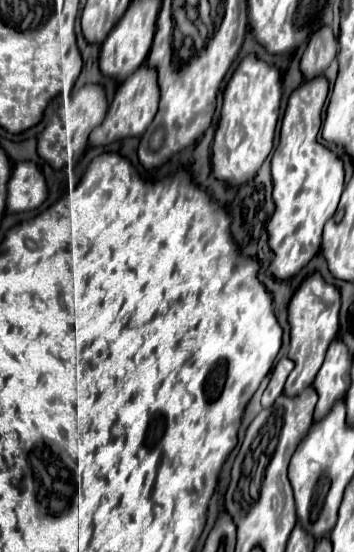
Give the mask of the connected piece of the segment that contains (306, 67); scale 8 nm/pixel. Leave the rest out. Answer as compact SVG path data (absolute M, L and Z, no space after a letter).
M321 26L309 38L309 44L301 58L301 72L303 72L305 80L311 80L311 78L323 74L323 70L329 66L329 62L335 58L335 54L337 54L337 40L329 26Z

